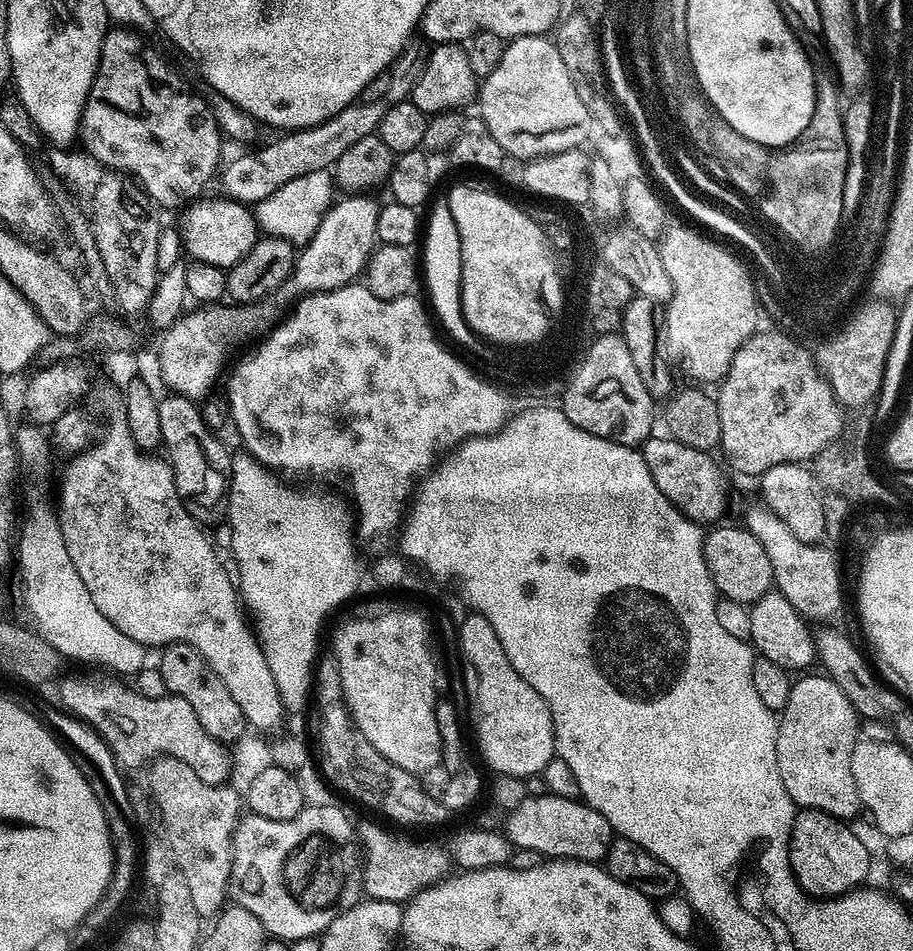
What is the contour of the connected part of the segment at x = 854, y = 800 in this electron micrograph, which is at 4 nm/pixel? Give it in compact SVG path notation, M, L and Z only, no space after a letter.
M804 674L793 683L790 690L790 698L786 702L784 711L779 713L778 723L776 726L776 753L778 754L778 774L782 778L782 786L786 786L786 794L790 794L793 805L797 809L803 810L805 808L812 808L816 812L825 812L831 816L836 817L837 820L845 822L851 821L851 816L856 816L862 812L862 805L858 794L858 788L855 786L853 771L851 770L851 754L858 741L856 735L856 723L858 717L854 706L846 698L846 694L842 694L842 690L833 680L829 680L827 675L819 674L820 676L808 676L812 674Z

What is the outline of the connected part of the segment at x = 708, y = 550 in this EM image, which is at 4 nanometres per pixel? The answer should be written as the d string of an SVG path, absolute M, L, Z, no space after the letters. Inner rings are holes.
M716 528L707 533L704 540L704 561L716 583L716 591L725 600L733 600L739 604L754 605L758 598L773 591L774 581L770 558L747 528Z

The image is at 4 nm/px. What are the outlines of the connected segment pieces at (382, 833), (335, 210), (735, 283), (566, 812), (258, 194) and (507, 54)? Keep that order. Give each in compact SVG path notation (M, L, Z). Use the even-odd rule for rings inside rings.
M368 824L358 832L362 841L364 862L364 890L373 900L395 900L407 902L423 892L425 888L439 884L449 875L450 856L432 844L403 840L376 824Z
M348 194L343 198L345 200L337 199L329 207L318 230L299 249L294 270L282 289L283 295L299 298L310 292L345 288L363 273L373 248L378 244L376 227L381 201L375 200L372 194Z
M665 227L658 240L662 265L673 283L673 294L664 309L662 318L662 342L668 352L680 363L680 368L689 376L689 381L701 385L715 385L728 373L730 362L736 351L757 331L756 304L758 308L758 292L752 289L752 280L748 272L723 248L704 236L699 236L692 228Z
M530 796L513 812L507 813L508 828L506 835L509 842L517 849L536 851L542 858L562 860L581 860L587 864L600 862L608 855L614 833L610 822L602 818L583 799L570 796Z
M385 99L370 103L357 102L344 107L338 114L316 127L289 131L268 146L238 157L228 166L226 164L220 174L225 197L252 206L265 200L270 194L276 193L294 178L331 169L338 158L350 146L354 146L355 142L373 136L379 131L387 105Z
M547 35L509 39L504 45L502 62L498 62L498 66L494 66L492 73L483 77L479 85L479 100L479 119L486 122L490 134L498 138L498 146L502 146L502 150L512 158L551 156L553 152L564 152L567 148L580 148L588 136L590 117L586 106L582 106L582 98L578 98L578 90L574 90L574 82L570 82L562 54L558 54L555 43Z

